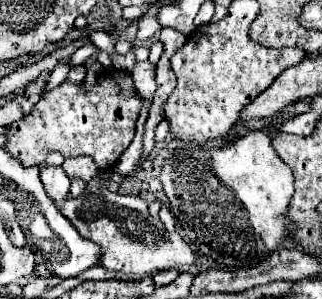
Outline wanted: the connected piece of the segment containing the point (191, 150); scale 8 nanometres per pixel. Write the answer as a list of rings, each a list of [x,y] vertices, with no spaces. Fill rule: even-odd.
[[[250,131],[220,149],[166,137],[154,145],[150,161],[162,165],[160,181],[172,203],[176,231],[198,251],[202,269],[234,271],[236,255],[258,249],[270,253],[290,237],[294,221],[286,213],[294,193],[292,169],[274,153],[264,131]],[[230,171],[234,173],[230,175]]]

